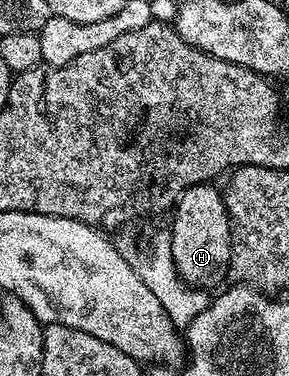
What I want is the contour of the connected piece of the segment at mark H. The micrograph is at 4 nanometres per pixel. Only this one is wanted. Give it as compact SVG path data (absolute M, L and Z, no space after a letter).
M202 184L199 186L186 186L185 191L182 192L180 198L177 199L175 203L175 209L172 211L173 214L173 230L168 231L169 243L171 244L171 256L173 257L173 263L177 269L177 275L180 276L181 281L186 282L188 286L194 288L210 288L209 286L220 287L221 281L227 278L229 274L229 261L231 260L231 232L233 231L233 226L229 223L229 213L225 207L225 200L220 189L216 190L216 185L213 184Z

